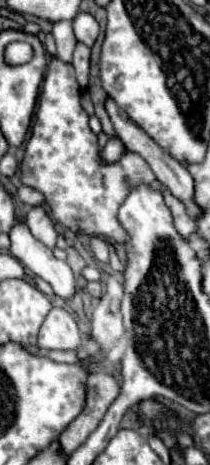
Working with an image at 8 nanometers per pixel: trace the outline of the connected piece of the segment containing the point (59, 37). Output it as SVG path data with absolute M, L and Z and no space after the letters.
M56 22L52 28L52 34L56 38L56 52L58 58L64 62L72 60L72 52L76 46L76 38L72 32L72 22Z

